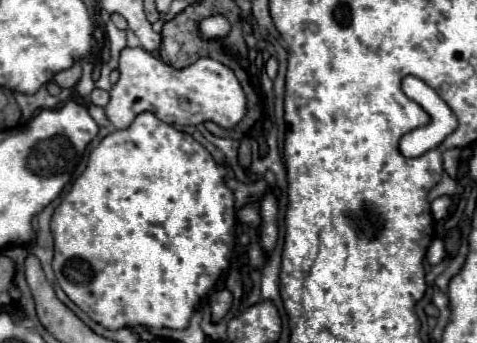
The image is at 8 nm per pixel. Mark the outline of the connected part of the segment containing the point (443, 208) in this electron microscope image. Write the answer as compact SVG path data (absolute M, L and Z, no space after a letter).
M438 197L434 203L432 203L432 215L436 221L444 219L448 215L448 207L450 207L450 197Z

